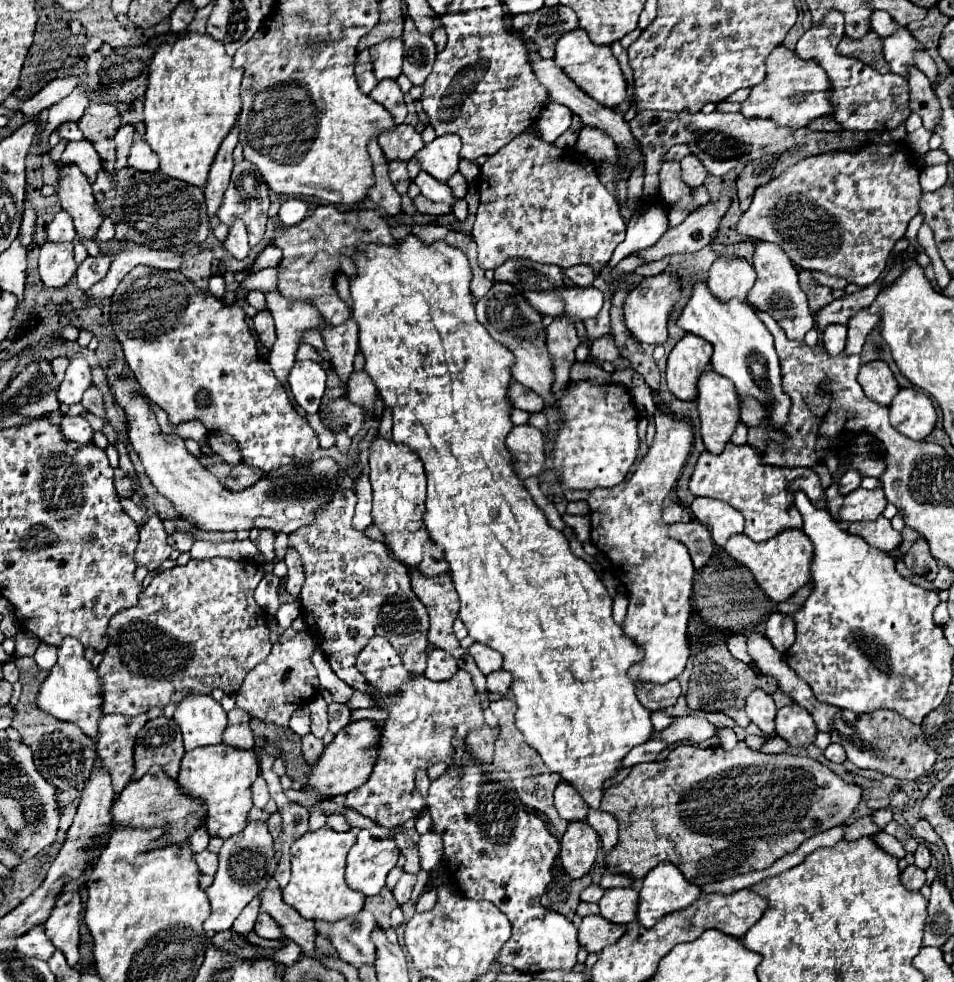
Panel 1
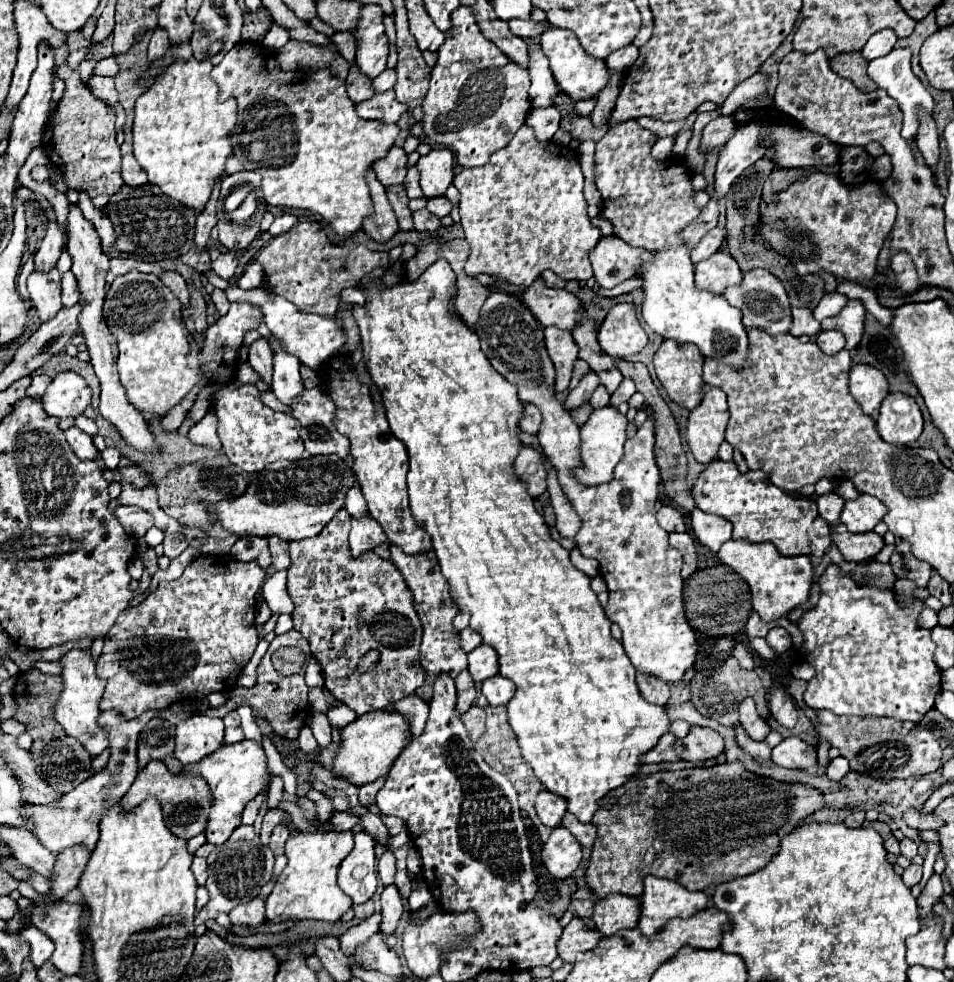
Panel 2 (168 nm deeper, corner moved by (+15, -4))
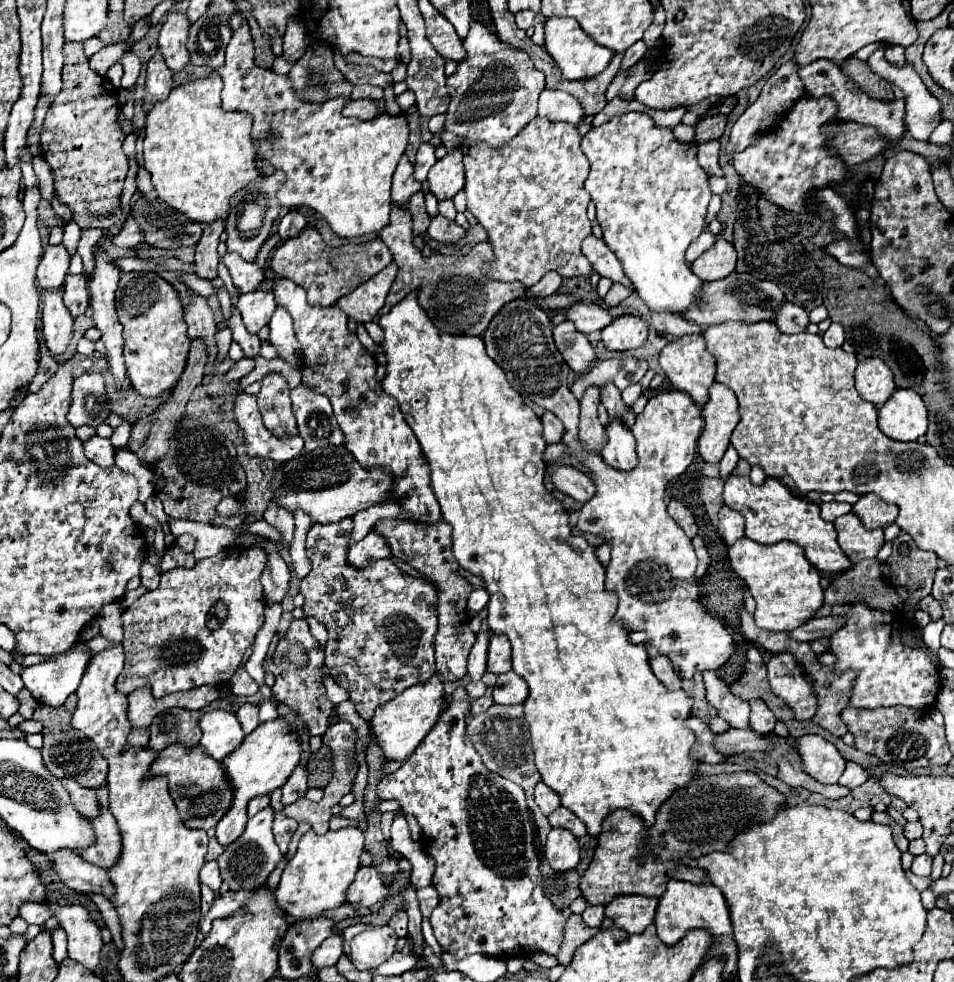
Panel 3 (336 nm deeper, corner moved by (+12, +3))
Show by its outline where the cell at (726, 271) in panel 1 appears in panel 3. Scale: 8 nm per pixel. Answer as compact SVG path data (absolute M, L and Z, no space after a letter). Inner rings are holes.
M718 237L716 243L692 263L692 271L702 281L724 279L734 269L736 269L736 249L732 243L724 241L722 237Z

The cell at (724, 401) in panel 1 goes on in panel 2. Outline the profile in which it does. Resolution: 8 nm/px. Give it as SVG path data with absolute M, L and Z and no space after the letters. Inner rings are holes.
M705 384L703 402L691 410L687 420L687 444L697 462L709 464L717 458L717 450L725 440L729 420L727 396L717 386Z

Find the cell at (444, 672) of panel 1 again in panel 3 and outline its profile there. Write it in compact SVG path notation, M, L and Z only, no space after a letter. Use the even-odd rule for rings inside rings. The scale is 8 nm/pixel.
M454 687L448 705L438 723L416 747L400 769L382 777L378 783L380 799L394 799L406 815L414 815L422 827L420 845L436 861L432 885L440 895L440 905L430 915L430 925L444 953L456 961L472 953L492 955L498 959L528 957L534 953L556 955L564 937L564 915L542 893L542 873L534 847L534 823L520 785L492 773L484 767L466 735L466 713L470 699L464 687Z

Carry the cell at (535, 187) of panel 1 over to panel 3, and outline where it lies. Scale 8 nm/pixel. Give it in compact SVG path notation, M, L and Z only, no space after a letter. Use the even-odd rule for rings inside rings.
M534 117L512 139L512 143L500 149L468 149L468 153L464 155L464 191L468 199L468 209L486 229L488 241L494 251L494 259L484 263L482 267L482 275L498 281L520 281L526 287L532 287L548 271L558 271L562 277L592 273L592 265L580 251L580 243L592 233L590 219L586 217L586 205L590 201L590 195L584 189L590 165L580 149L580 139L582 137L572 123L550 123L544 117Z

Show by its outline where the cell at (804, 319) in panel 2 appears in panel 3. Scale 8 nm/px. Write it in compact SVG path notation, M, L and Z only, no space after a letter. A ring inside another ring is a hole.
M784 303L780 313L776 315L776 327L782 333L802 333L806 331L806 325L810 323L808 319L808 311L794 305L794 303Z

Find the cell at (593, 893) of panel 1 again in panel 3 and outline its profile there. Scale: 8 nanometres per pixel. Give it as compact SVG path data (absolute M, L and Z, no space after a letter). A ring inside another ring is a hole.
M588 905L582 913L582 919L590 927L600 927L600 923L604 919L604 907L602 905Z

